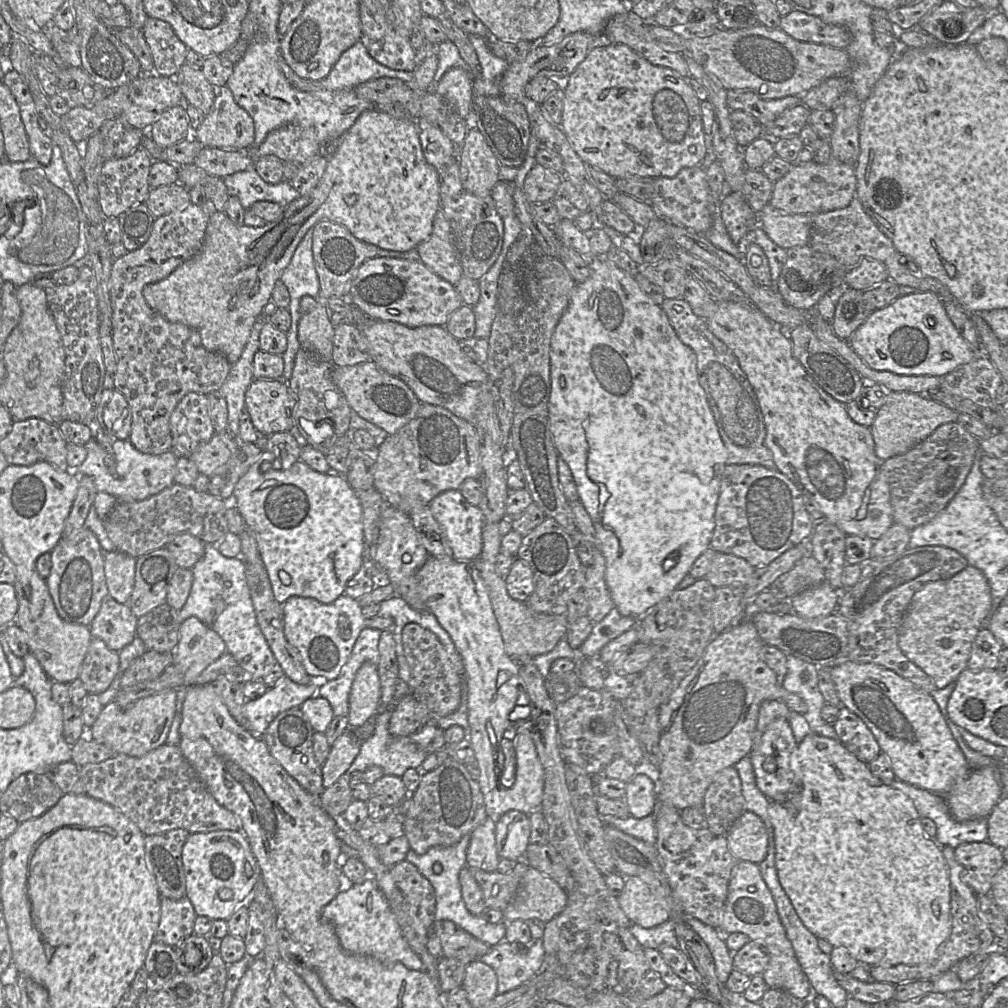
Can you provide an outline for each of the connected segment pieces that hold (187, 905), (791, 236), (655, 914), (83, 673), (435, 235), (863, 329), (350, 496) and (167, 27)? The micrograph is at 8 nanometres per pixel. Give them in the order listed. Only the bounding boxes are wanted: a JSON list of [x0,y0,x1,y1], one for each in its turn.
[[153,896,196,948],[758,203,810,249],[617,877,670,928],[78,638,119,694],[416,209,462,285],[848,292,981,377],[231,449,365,605],[142,17,186,77]]

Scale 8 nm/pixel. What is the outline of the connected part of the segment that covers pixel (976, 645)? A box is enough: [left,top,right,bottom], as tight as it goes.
[967,628,1003,671]

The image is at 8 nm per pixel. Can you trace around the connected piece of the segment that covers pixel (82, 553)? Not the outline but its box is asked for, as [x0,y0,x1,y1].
[46,527,108,626]

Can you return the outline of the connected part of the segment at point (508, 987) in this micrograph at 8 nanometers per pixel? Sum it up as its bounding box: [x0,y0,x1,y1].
[479,920,545,993]

